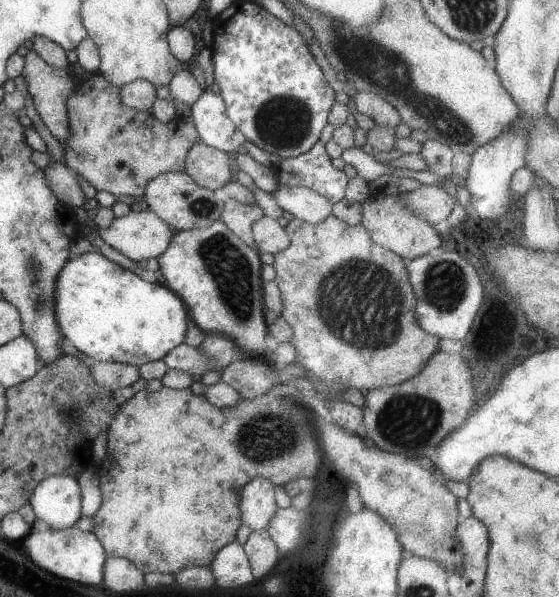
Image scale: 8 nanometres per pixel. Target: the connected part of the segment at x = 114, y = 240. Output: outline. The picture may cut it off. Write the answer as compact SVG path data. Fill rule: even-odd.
M149 209L142 212L129 210L125 215L114 216L113 221L105 229L96 228L95 231L107 245L135 262L147 258L156 258L162 254L167 249L172 236L168 224L161 221Z

